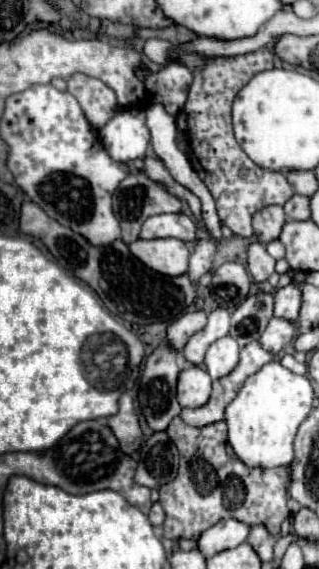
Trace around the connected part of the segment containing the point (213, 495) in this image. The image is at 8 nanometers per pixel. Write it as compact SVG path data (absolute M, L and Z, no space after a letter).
M177 416L169 424L167 434L179 450L181 466L173 484L159 488L159 504L167 514L163 524L165 538L175 542L179 538L197 540L203 530L215 526L225 518L237 518L247 524L263 524L273 536L279 534L279 526L289 514L287 486L291 482L291 476L287 466L271 470L247 468L227 444L225 422L193 428L189 424L183 424L183 420Z

